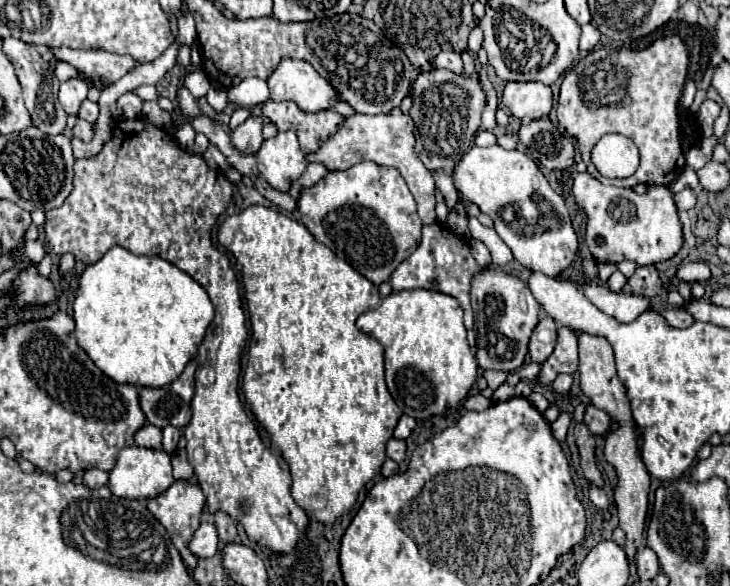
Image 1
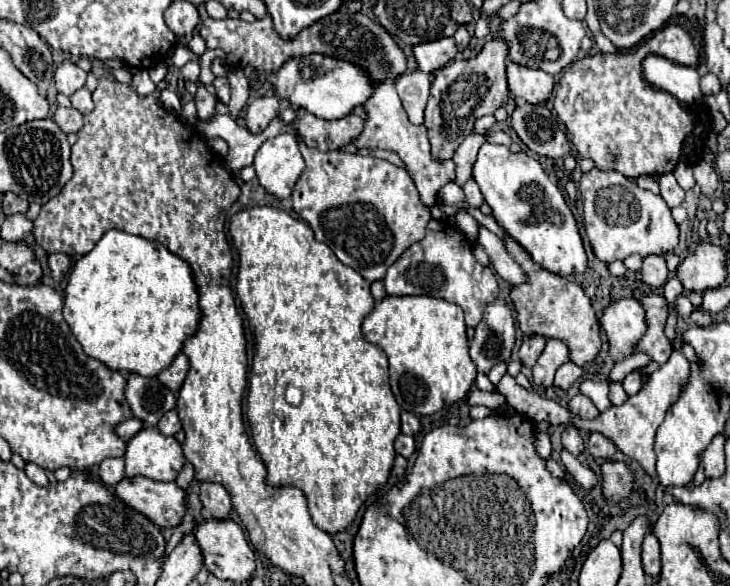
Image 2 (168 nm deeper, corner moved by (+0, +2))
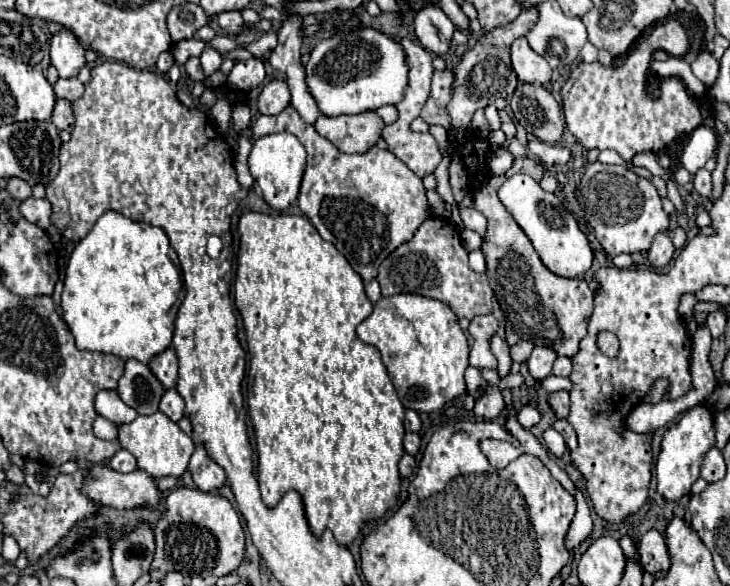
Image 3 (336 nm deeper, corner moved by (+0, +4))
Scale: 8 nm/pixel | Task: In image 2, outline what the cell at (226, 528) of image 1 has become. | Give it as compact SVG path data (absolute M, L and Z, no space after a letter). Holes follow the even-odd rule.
M202 482L200 484L200 500L202 500L204 508L208 508L212 518L216 518L216 520L226 520L232 512L230 496L226 494L226 490L220 484Z

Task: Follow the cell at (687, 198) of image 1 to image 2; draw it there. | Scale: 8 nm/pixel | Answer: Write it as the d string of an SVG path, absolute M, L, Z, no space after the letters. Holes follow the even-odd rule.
M662 174L660 176L660 194L670 208L680 206L684 202L684 190L678 186L674 174Z

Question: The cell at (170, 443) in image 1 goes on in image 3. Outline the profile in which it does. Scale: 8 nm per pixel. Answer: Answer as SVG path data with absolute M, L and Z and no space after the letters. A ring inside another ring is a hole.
M168 388L164 394L162 394L162 400L160 400L160 410L170 416L170 420L178 422L182 416L184 416L184 400L182 396L176 392L176 388Z

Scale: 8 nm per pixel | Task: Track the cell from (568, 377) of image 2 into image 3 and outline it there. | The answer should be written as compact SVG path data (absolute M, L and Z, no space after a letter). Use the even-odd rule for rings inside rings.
M558 356L556 362L554 362L552 374L554 376L570 376L570 372L572 372L572 360L564 358L564 356Z

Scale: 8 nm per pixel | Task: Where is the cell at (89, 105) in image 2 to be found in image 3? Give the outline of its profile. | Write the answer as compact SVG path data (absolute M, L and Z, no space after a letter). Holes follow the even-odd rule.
M58 78L54 84L54 92L58 98L78 100L78 98L82 98L84 84L78 78Z

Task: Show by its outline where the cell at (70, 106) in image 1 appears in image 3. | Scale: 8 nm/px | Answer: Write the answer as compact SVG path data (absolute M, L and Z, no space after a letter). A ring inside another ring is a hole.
M62 26L62 30L50 38L50 60L62 78L78 76L78 70L86 64L84 48L70 28Z

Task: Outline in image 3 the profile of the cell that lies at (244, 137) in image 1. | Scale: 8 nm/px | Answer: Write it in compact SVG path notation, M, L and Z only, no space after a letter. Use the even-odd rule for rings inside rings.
M284 80L268 82L258 98L258 110L262 114L278 114L290 104L290 90Z

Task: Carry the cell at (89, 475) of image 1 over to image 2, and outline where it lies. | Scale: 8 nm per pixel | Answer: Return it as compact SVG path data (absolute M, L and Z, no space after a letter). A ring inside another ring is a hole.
M108 458L98 466L98 476L104 484L114 486L124 478L124 462L122 458Z

